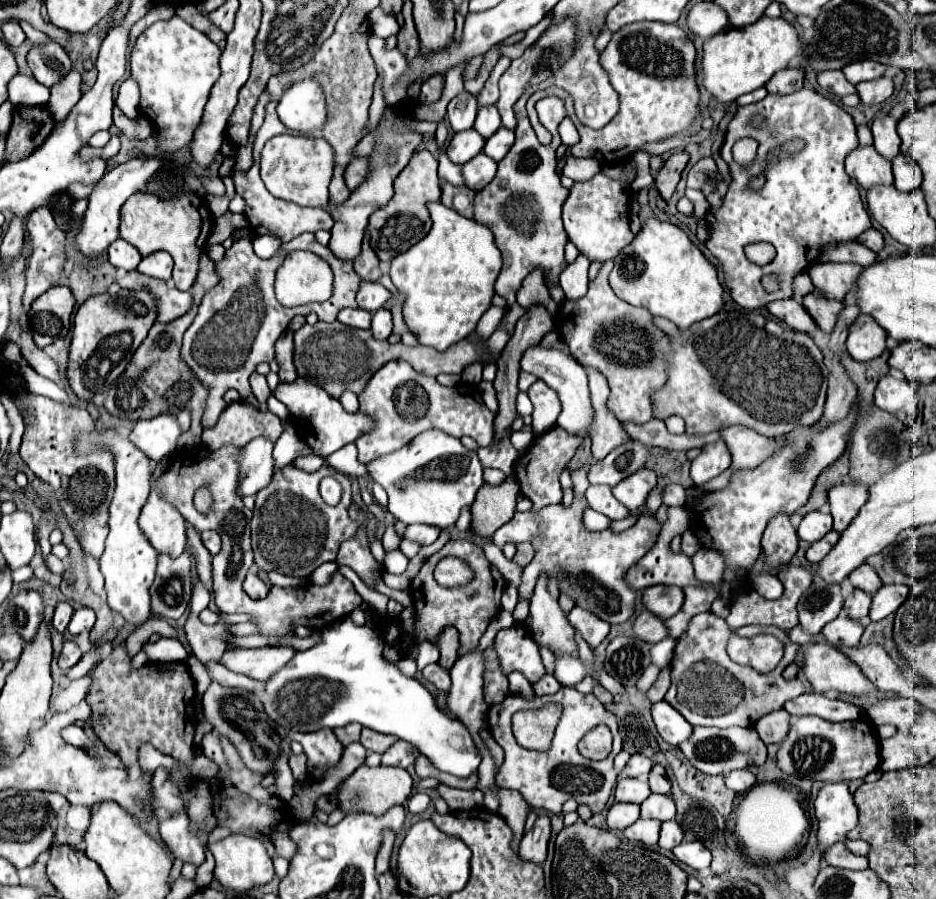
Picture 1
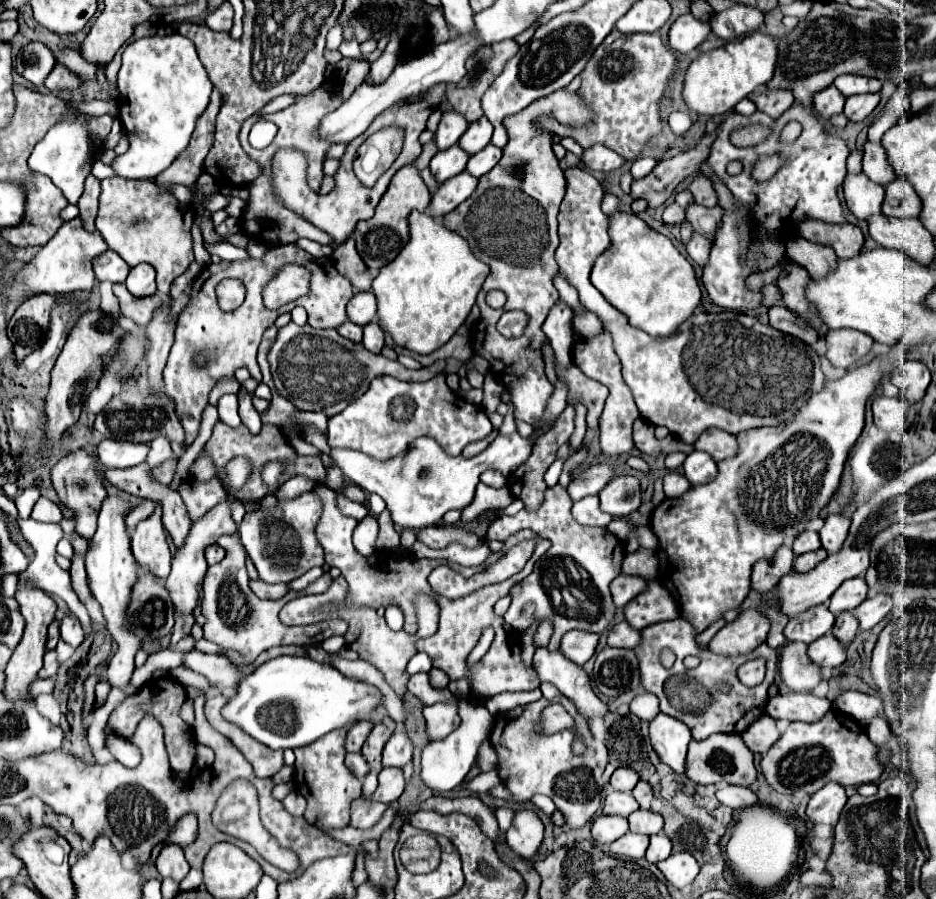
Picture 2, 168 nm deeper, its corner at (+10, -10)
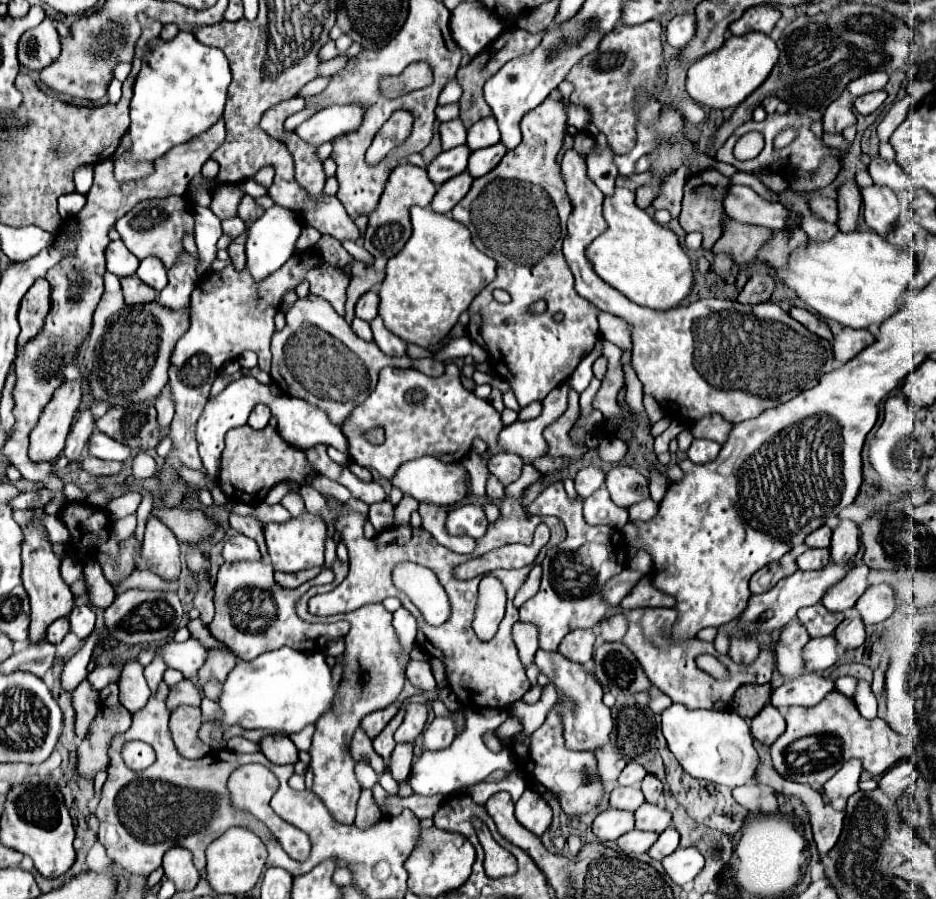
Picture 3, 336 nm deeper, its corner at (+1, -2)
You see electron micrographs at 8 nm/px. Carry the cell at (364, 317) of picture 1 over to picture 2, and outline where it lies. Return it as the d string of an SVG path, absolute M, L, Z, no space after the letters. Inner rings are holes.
M352 321L342 323L336 331L338 331L342 337L346 337L346 339L350 339L350 341L354 341L354 343L360 343L360 341L362 341L362 327L356 325L356 323L352 323Z

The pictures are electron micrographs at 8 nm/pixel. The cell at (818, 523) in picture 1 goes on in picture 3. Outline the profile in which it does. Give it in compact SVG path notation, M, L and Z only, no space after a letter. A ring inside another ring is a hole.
M827 525L819 527L817 531L807 535L805 543L807 543L807 547L829 547L829 543L831 543L831 529Z

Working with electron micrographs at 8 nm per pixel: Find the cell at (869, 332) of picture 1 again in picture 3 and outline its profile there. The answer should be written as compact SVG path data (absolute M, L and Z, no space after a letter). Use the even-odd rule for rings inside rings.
M845 327L835 337L835 343L833 343L835 359L839 363L847 363L855 355L859 355L865 347L869 347L873 341L875 341L875 337L867 329L851 329L851 327Z

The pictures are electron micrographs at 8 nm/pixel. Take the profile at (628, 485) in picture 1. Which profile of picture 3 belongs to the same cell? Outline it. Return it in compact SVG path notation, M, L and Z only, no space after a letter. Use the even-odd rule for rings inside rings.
M627 465L613 467L605 477L605 487L611 493L611 499L623 509L649 497L649 481Z

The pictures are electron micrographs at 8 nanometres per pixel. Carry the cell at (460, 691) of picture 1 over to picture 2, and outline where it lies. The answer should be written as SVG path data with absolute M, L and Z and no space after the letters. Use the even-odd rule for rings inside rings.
M444 701L430 707L424 707L424 719L428 725L428 737L430 739L444 739L454 729L460 727L460 715L458 715L458 701Z

